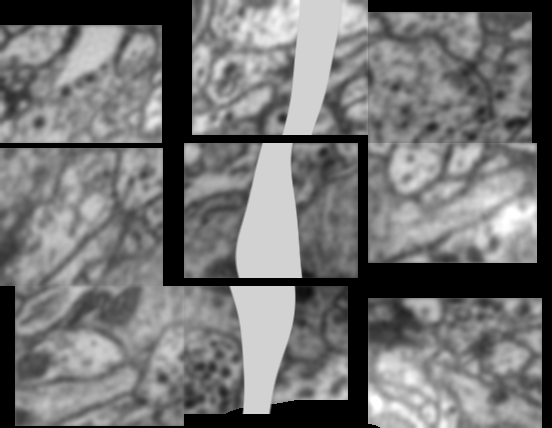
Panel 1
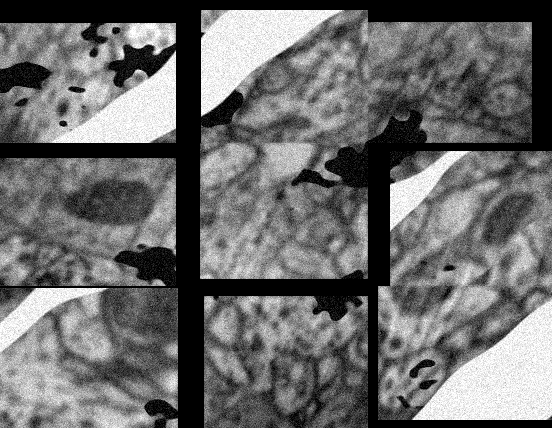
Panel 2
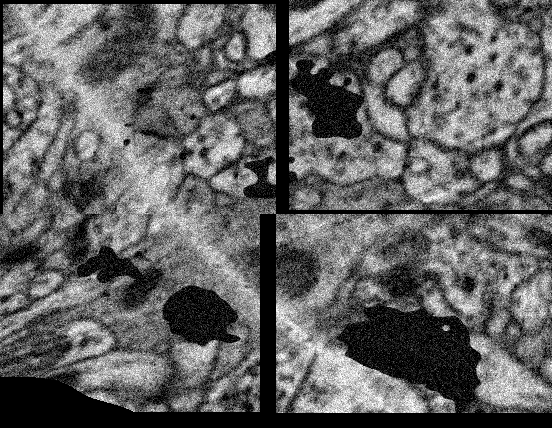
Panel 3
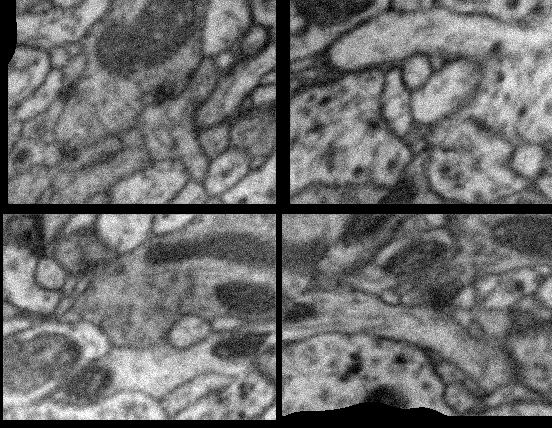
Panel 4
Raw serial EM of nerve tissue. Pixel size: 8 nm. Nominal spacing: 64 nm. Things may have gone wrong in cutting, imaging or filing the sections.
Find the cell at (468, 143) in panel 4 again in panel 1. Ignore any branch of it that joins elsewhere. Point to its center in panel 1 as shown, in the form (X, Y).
(417, 161)

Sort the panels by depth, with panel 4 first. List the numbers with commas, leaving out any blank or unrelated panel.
4, 3, 2, 1

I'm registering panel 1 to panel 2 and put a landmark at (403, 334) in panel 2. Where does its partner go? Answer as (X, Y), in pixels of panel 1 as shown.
(235, 37)

